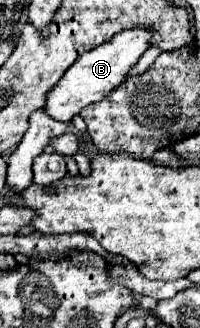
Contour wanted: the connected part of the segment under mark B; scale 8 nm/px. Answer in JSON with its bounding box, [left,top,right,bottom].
[45,24,155,122]

